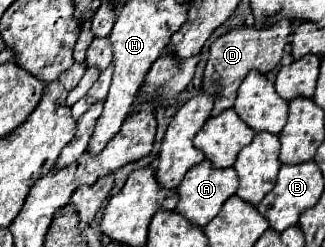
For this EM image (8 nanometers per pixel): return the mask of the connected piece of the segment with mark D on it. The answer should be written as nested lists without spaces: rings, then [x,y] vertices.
[[[283,19],[277,25],[269,27],[269,29],[255,29],[255,27],[241,27],[241,29],[233,29],[225,35],[221,35],[213,45],[211,45],[211,53],[209,53],[209,63],[205,67],[205,75],[203,75],[203,91],[213,95],[215,99],[215,107],[211,111],[211,117],[219,115],[225,109],[231,109],[235,103],[235,95],[237,89],[241,85],[241,81],[247,77],[247,73],[251,69],[259,71],[259,73],[269,73],[273,71],[283,55],[283,47],[287,43],[287,37],[291,33],[291,21]]]

